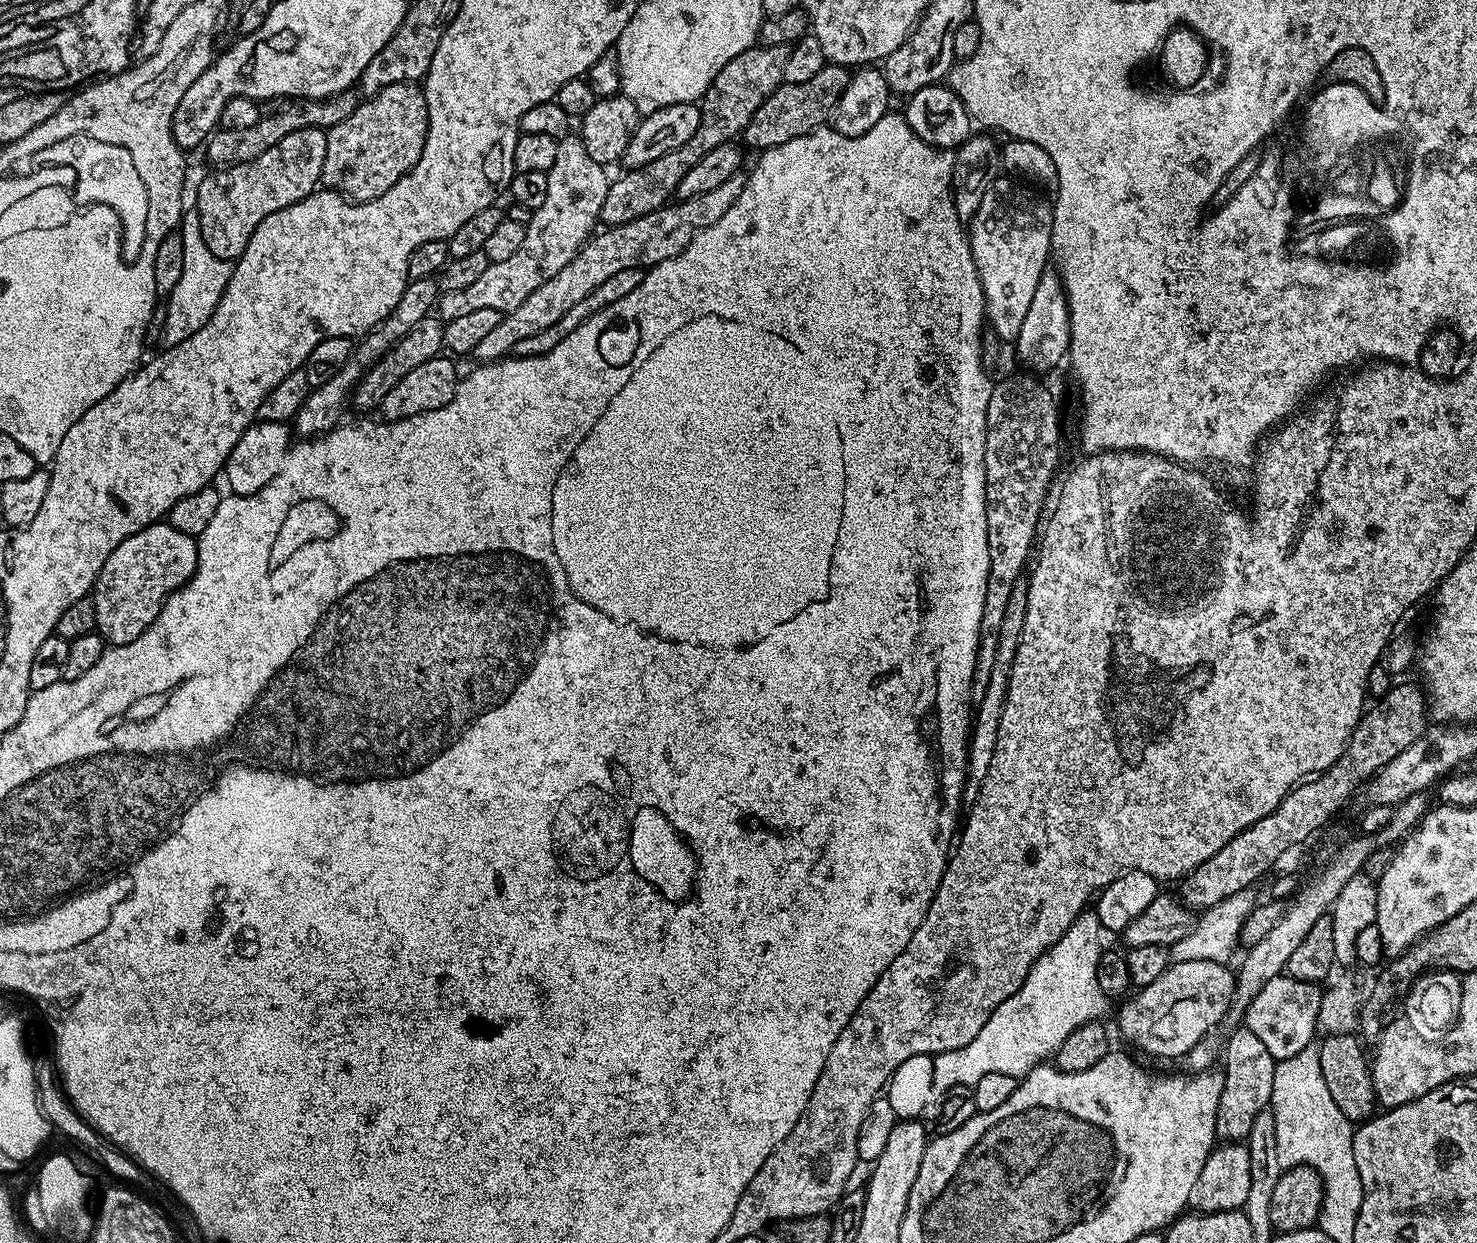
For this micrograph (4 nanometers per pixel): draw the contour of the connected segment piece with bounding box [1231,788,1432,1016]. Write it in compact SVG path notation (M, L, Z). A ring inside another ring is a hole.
M1416 788L1411 795L1401 800L1391 809L1391 816L1387 824L1368 834L1357 834L1353 840L1346 841L1325 864L1324 868L1316 873L1309 881L1308 879L1294 892L1287 901L1286 910L1276 922L1276 925L1268 934L1245 953L1246 958L1242 962L1242 972L1237 973L1235 994L1232 999L1231 1013L1236 1016L1243 1015L1248 1008L1249 1002L1253 1000L1258 990L1270 981L1270 979L1281 975L1288 965L1290 955L1298 950L1299 943L1306 938L1318 918L1327 915L1335 903L1335 900L1348 885L1349 881L1359 877L1365 871L1368 859L1375 851L1387 849L1395 845L1398 838L1403 838L1412 831L1412 824L1421 820L1431 810L1430 788Z

